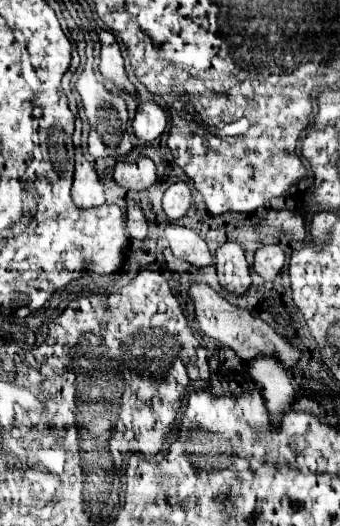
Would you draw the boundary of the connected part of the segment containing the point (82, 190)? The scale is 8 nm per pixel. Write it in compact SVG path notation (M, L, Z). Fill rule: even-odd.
M75 148L75 176L73 176L73 188L71 188L71 196L73 202L79 208L91 208L91 206L99 206L105 202L105 188L103 182L93 166L93 162L89 162L81 148Z

